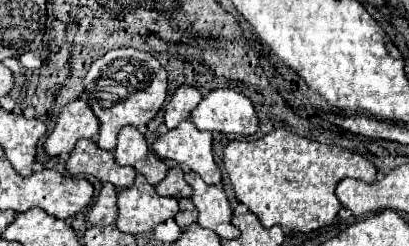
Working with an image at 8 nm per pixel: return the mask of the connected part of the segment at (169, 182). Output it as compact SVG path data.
M173 167L167 171L167 177L155 187L155 191L159 195L165 195L165 197L175 197L175 199L181 199L181 195L187 195L191 197L193 189L185 183L183 179L183 171L181 167Z

